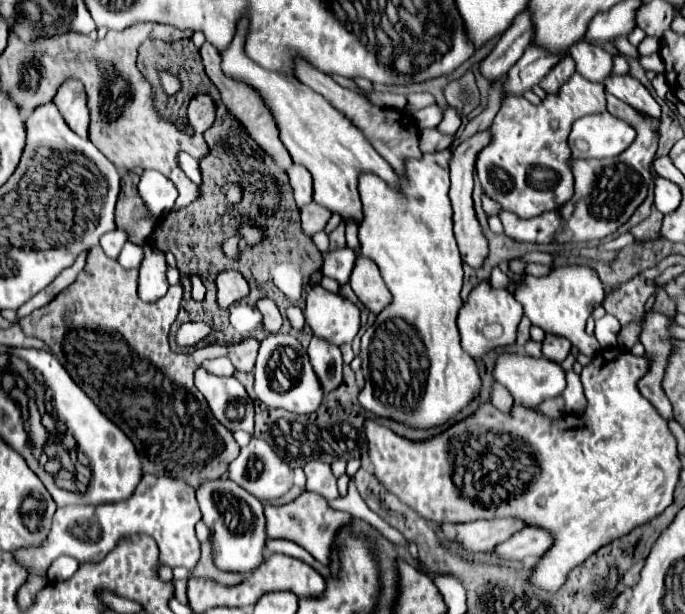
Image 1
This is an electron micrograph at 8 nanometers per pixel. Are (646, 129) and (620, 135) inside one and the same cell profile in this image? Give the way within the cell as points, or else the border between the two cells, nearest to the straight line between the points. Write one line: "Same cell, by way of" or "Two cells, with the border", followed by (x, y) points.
Two cells, with the border (572, 158), (613, 158), (631, 146), (631, 143), (635, 140), (636, 131), (606, 110)

